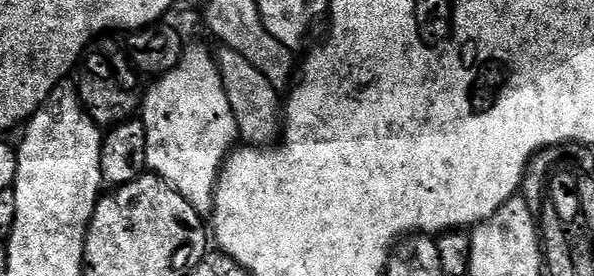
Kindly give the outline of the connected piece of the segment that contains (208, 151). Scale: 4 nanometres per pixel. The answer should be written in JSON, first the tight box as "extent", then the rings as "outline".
{"extent":[141,44,240,215],"outline":[[[188,44],[177,67],[162,74],[156,81],[159,82],[148,91],[147,97],[145,93],[141,101],[141,120],[147,136],[147,168],[156,177],[172,185],[201,215],[210,214],[215,204],[219,171],[240,140],[237,119],[233,117],[219,74],[218,60],[205,46]]]}

